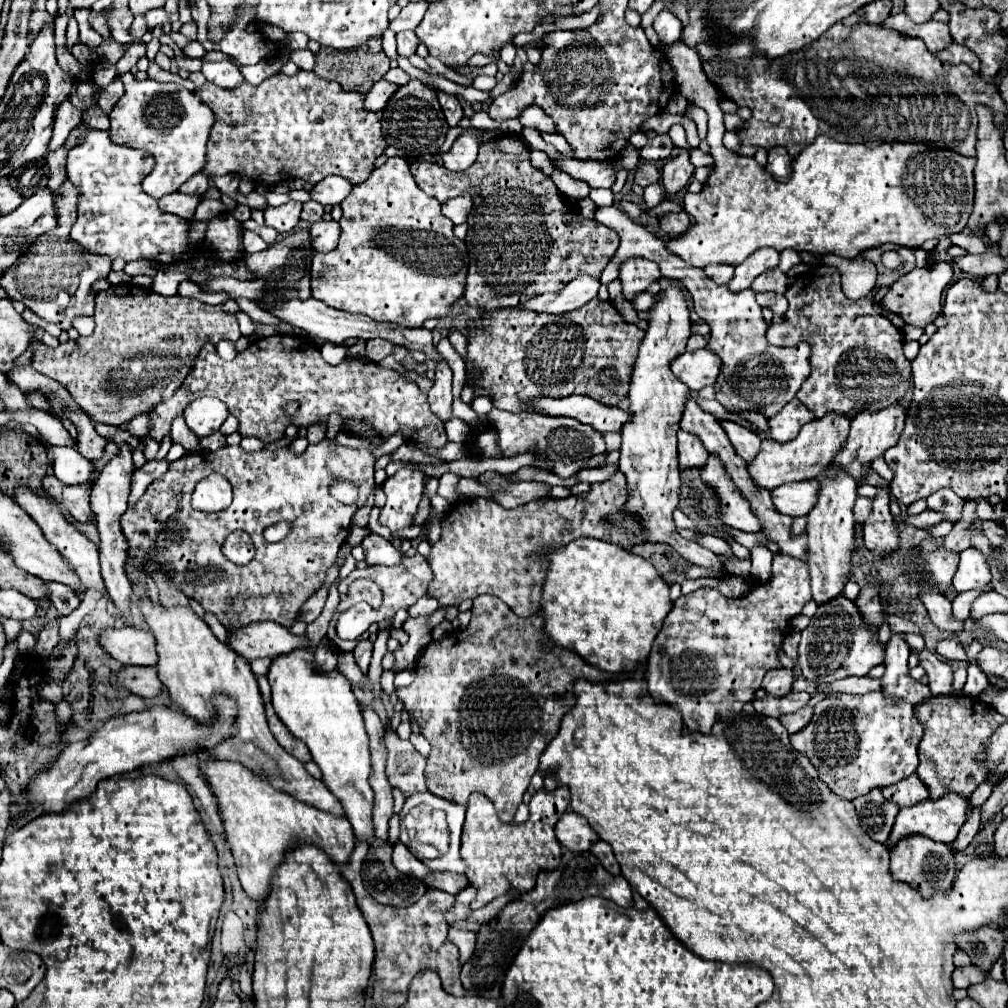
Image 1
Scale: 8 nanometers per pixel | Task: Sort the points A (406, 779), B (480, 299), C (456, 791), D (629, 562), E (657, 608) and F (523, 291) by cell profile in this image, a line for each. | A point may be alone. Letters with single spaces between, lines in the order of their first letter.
A
B F
C
D E

